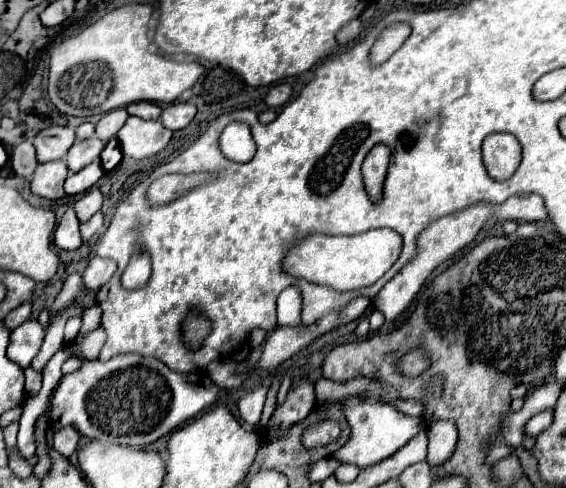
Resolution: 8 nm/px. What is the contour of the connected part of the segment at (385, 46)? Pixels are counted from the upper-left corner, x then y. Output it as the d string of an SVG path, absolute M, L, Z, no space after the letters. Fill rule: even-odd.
M397 22L397 24L391 24L389 28L385 28L371 50L371 62L375 62L375 64L385 62L395 50L399 50L399 46L407 40L409 34L411 34L411 28L403 22Z

